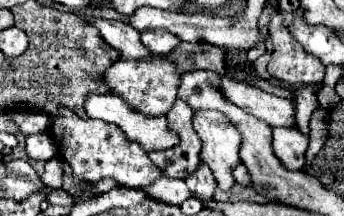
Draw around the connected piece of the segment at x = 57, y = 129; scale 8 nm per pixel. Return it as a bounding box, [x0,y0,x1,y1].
[50,108,162,188]

